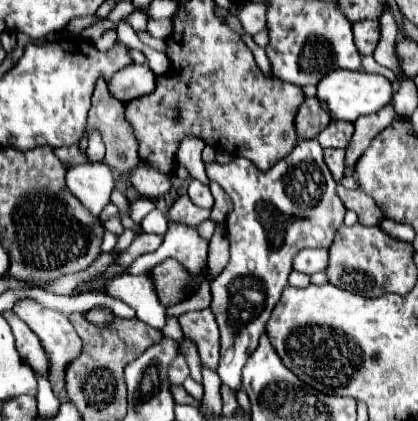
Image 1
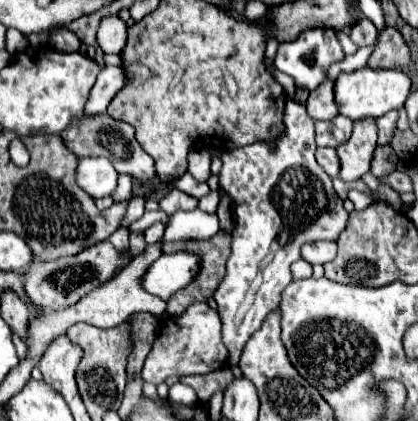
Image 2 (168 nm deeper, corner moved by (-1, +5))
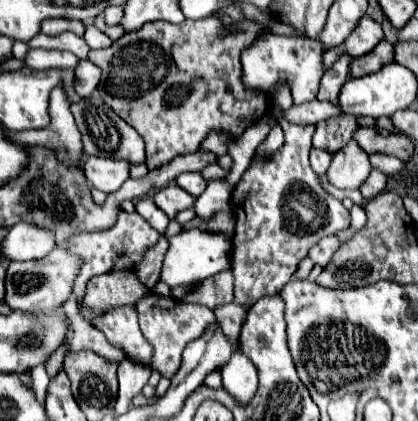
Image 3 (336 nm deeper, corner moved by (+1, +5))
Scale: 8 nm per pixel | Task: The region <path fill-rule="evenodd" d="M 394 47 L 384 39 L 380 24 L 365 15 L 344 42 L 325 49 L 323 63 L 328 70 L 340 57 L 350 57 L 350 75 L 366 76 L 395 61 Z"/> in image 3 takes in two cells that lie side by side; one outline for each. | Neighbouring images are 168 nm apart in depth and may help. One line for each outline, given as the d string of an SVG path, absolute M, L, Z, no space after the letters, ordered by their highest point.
M367 15L363 16L344 42L339 46L325 49L323 57L325 70L330 69L340 57L350 57L350 59L363 57L364 54L375 49L376 44L382 39L384 39L384 33L380 24Z
M382 39L368 54L361 58L351 59L350 75L353 78L366 76L378 72L384 66L395 61L395 45L388 40Z

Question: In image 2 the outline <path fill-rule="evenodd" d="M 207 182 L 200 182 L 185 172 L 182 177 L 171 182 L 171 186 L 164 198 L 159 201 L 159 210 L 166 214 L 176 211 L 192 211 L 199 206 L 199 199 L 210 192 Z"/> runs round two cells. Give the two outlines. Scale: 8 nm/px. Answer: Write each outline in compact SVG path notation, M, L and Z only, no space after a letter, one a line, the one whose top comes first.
M185 172L182 177L175 179L171 182L171 186L178 188L178 190L189 194L189 196L194 196L196 199L202 198L210 192L207 182L200 182L190 174L190 172Z
M170 186L167 194L159 201L159 210L166 214L175 214L176 211L192 211L199 206L199 199L189 196L178 188Z

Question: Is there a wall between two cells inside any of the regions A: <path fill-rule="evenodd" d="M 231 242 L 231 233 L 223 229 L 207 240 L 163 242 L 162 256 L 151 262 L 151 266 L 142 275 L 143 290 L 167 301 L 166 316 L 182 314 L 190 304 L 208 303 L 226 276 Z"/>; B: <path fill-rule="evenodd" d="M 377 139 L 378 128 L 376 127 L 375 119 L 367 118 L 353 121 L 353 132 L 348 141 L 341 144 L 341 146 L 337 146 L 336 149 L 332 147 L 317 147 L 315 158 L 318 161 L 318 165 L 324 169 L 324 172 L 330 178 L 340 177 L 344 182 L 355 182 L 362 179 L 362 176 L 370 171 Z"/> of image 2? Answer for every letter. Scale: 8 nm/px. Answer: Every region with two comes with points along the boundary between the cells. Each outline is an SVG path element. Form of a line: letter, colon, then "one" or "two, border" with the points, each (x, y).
A: two, border (163, 253), (193, 251), (200, 261), (200, 270), (194, 279), (166, 300)
B: two, border (335, 149), (339, 160), (339, 176)

